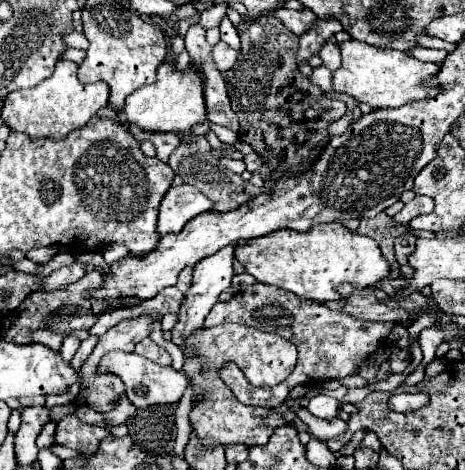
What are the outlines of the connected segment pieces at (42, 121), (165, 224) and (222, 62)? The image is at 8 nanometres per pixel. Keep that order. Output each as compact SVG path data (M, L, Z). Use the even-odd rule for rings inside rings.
M61 59L55 67L55 73L31 89L11 91L3 101L1 117L11 131L27 133L29 137L53 137L65 139L73 129L83 127L101 107L109 101L107 83L89 83L83 85L77 79L77 63Z
M191 185L171 187L159 205L157 233L159 235L179 233L187 221L211 209L213 203L201 191L191 189Z
M219 41L215 47L213 47L213 61L217 65L217 69L223 73L223 71L229 71L235 61L237 61L237 55L239 51L235 51L233 47L229 47L225 41Z

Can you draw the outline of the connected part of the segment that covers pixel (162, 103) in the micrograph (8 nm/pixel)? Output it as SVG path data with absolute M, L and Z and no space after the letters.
M163 63L157 69L157 81L153 85L145 85L131 93L125 103L125 117L129 123L139 125L145 131L173 131L187 133L193 125L203 123L207 119L205 95L203 95L203 77L201 69L193 63L187 65L185 71L179 71L173 63Z

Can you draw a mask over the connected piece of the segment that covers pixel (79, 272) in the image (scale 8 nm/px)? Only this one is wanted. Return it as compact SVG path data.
M75 261L75 263L71 263L71 265L67 265L67 267L61 267L61 269L53 271L53 273L47 277L43 289L61 289L61 287L71 285L73 281L81 279L83 275L85 275L85 265L79 263L79 261Z

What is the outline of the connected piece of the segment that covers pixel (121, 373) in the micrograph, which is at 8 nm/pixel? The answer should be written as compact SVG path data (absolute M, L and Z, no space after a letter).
M111 351L107 353L99 363L101 373L115 373L127 389L129 401L135 407L149 407L149 405L167 405L177 403L183 395L183 391L189 385L189 379L183 373L177 373L173 367L161 367L137 353L125 353L125 351Z

